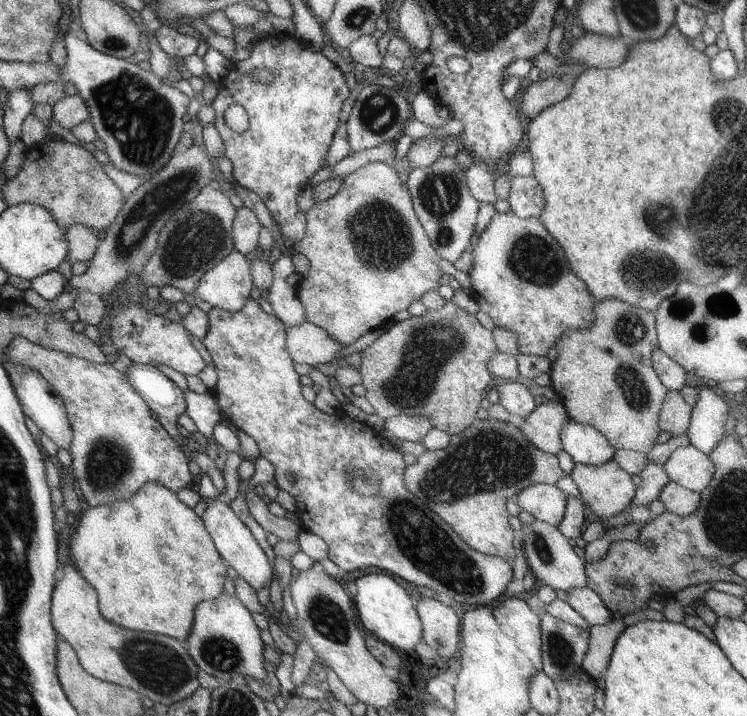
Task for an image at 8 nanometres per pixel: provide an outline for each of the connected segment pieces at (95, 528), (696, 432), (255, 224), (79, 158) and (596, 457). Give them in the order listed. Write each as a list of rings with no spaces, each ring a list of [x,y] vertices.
[[[147,482],[132,498],[89,506],[77,519],[79,526],[72,535],[72,552],[80,574],[100,592],[99,609],[103,617],[124,628],[164,634],[185,642],[195,624],[195,610],[202,601],[218,598],[226,579],[224,562],[200,516],[180,502],[177,492]]]
[[[698,388],[698,400],[694,404],[692,412],[691,429],[688,430],[688,438],[692,445],[698,450],[704,451],[704,454],[710,456],[722,436],[728,433],[725,429],[727,419],[727,410],[730,410],[731,404],[726,402],[722,396],[719,396],[711,389]]]
[[[242,206],[234,222],[235,251],[255,254],[258,248],[260,222],[252,209]]]
[[[60,137],[49,139],[43,144],[29,149],[28,158],[24,162],[22,172],[16,178],[8,179],[4,192],[10,205],[34,203],[48,207],[55,214],[60,226],[65,229],[76,226],[76,224],[82,224],[101,232],[114,222],[127,199],[118,185],[106,175],[101,163],[96,161],[92,147],[87,147],[81,143],[72,144],[72,142]]]
[[[570,417],[560,430],[560,438],[563,439],[563,450],[572,456],[575,464],[600,466],[614,456],[615,447],[606,435],[594,426]]]

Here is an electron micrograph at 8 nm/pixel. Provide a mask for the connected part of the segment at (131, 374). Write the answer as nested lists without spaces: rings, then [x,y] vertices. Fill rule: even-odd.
[[[133,363],[125,374],[132,388],[158,416],[172,438],[176,438],[180,445],[186,444],[188,440],[177,428],[178,418],[187,409],[185,393],[155,366]]]

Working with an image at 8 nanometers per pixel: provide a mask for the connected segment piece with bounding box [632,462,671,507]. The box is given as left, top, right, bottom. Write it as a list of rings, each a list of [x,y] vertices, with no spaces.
[[[648,462],[639,476],[642,478],[642,484],[640,484],[640,490],[636,490],[632,504],[648,507],[653,500],[659,498],[660,492],[671,479],[664,464],[656,464],[656,462]]]

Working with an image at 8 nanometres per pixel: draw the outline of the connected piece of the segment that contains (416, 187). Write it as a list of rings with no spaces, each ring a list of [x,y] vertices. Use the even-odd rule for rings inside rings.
[[[440,156],[430,166],[413,168],[407,184],[412,194],[412,204],[416,202],[416,214],[420,218],[420,224],[426,230],[434,250],[441,258],[454,264],[464,250],[473,245],[477,237],[475,227],[480,201],[472,196],[466,184],[466,169],[456,163],[454,156]]]

